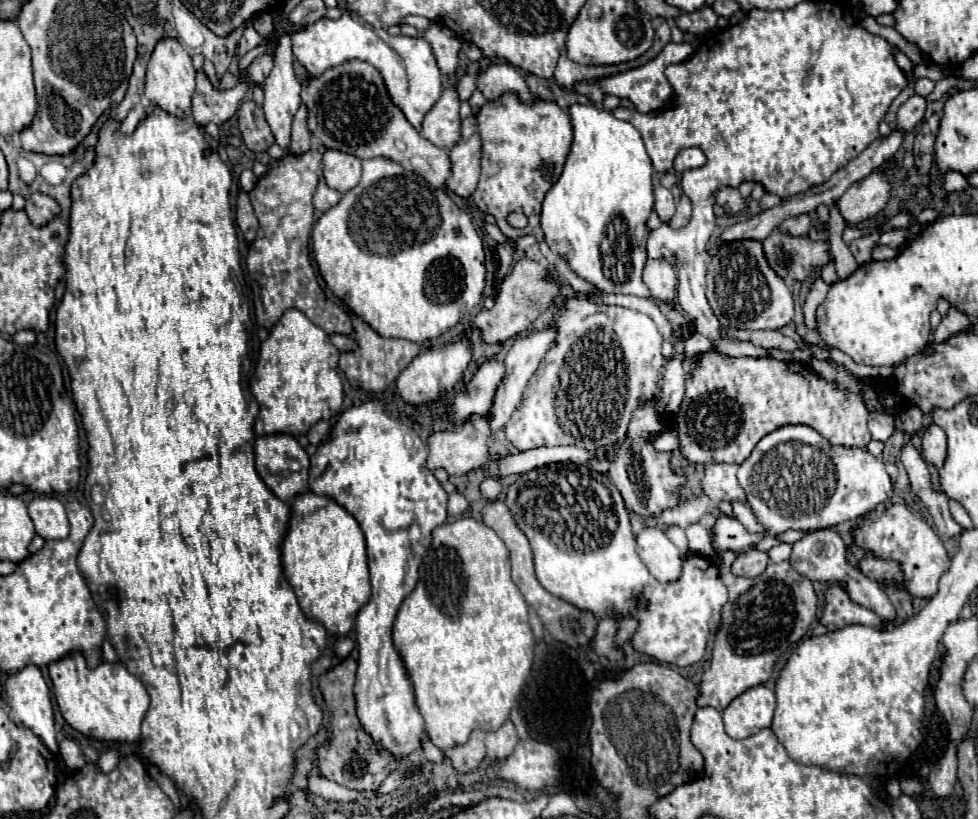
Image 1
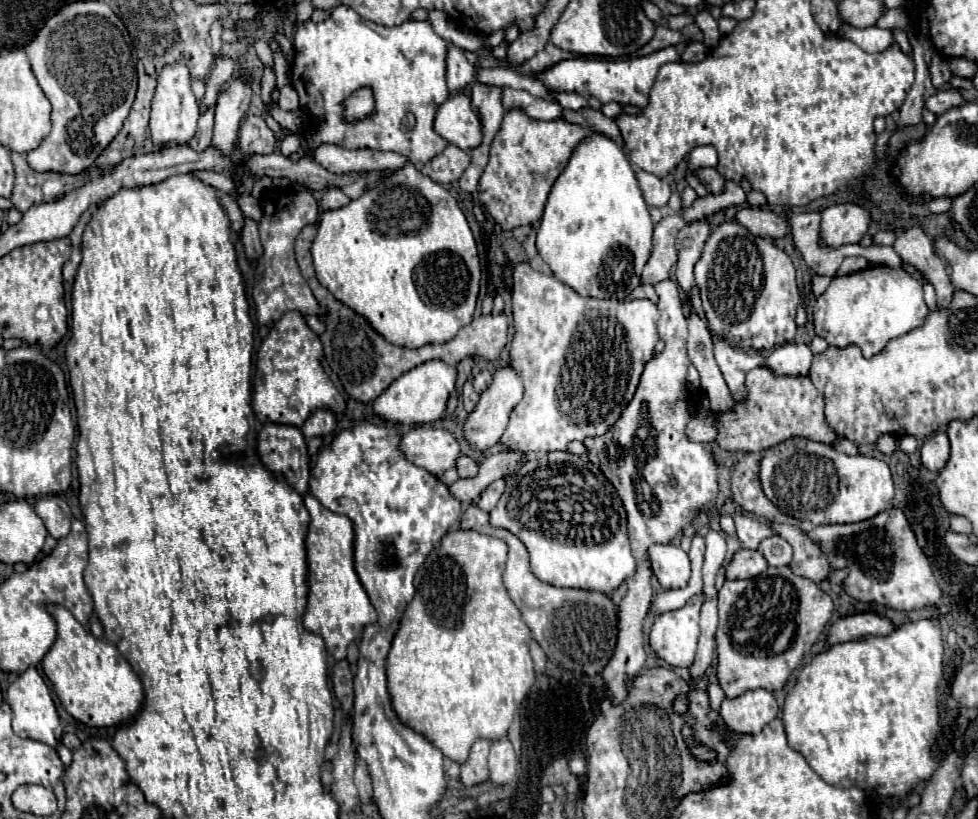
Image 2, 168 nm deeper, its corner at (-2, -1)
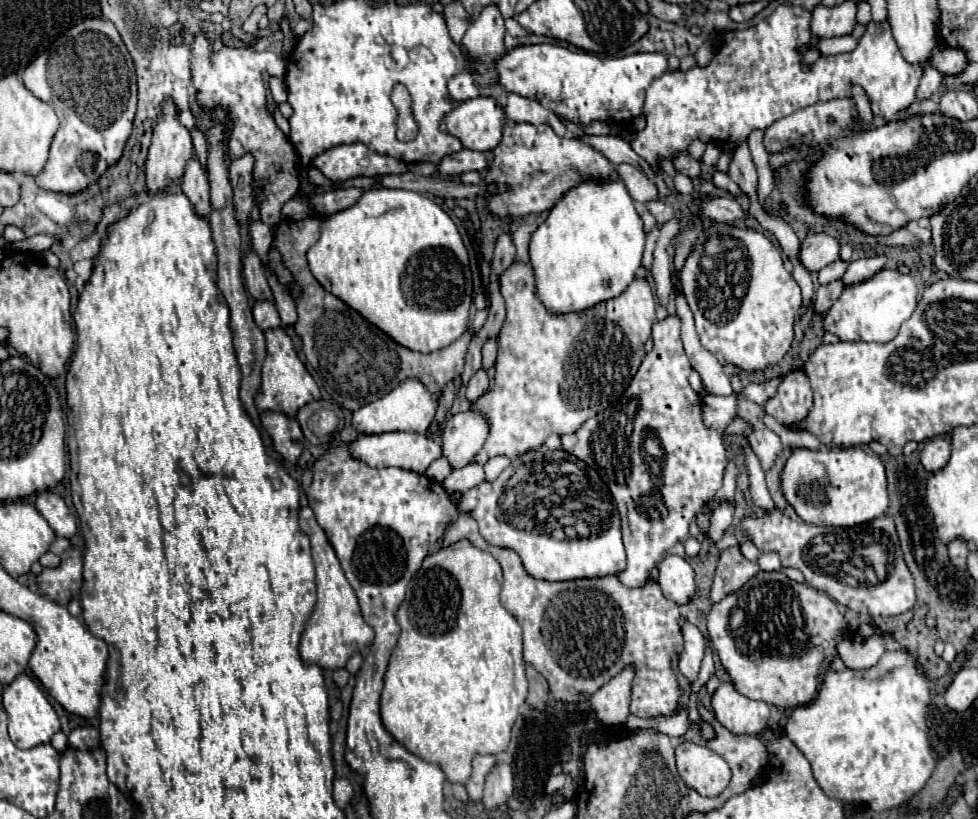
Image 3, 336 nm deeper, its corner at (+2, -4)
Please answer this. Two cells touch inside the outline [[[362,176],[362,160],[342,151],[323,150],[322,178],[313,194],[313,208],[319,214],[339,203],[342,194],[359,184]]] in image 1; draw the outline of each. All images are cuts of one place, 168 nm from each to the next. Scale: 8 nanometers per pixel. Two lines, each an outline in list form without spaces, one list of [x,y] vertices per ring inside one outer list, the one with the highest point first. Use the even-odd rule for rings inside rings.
[[[323,150],[322,178],[326,185],[345,194],[359,184],[362,176],[362,160],[342,151]]]
[[[320,178],[319,184],[315,194],[313,194],[312,199],[315,213],[319,214],[328,211],[331,209],[331,207],[339,203],[341,197],[342,193],[339,193],[339,191],[335,189],[331,189],[331,187],[328,187],[328,185],[326,185],[325,179]]]

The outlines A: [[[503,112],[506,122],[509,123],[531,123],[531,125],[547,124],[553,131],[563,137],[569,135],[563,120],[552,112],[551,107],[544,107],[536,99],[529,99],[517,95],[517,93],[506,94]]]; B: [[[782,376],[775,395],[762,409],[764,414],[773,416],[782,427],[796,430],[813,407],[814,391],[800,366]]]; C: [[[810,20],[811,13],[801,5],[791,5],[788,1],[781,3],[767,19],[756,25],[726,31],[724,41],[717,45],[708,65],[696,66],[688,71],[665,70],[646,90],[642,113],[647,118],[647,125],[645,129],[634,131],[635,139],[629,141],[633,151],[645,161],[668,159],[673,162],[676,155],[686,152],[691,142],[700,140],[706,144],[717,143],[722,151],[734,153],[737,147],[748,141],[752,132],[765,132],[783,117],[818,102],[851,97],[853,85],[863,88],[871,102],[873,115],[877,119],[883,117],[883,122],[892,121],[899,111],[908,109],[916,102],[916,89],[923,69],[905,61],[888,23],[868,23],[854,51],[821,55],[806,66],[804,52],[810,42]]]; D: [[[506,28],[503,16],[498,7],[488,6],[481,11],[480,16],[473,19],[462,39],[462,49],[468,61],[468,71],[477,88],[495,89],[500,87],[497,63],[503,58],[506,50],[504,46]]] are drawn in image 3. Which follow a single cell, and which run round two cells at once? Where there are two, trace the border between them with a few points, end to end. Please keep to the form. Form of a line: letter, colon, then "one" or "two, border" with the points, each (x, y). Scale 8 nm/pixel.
A: one
B: one
C: one
D: one

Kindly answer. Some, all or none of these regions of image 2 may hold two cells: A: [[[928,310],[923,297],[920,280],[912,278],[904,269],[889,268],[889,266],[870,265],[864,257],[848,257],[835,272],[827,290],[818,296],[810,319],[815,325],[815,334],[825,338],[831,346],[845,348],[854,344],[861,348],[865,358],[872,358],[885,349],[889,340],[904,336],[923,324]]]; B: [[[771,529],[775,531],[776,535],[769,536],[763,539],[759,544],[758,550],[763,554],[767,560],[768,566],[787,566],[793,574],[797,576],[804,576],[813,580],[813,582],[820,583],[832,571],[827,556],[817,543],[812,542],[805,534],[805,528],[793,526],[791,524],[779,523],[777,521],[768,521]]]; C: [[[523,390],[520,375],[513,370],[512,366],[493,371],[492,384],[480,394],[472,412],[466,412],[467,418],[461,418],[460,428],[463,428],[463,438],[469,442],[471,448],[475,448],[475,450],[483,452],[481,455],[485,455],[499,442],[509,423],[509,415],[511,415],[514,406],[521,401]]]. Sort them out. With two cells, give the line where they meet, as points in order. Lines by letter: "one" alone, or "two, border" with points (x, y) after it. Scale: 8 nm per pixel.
A: two, border (869, 265), (852, 273), (834, 277)
B: two, border (776, 535), (780, 535), (791, 546), (792, 556), (789, 564)
C: one

